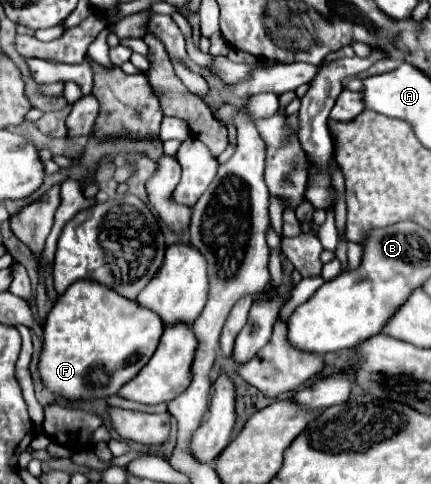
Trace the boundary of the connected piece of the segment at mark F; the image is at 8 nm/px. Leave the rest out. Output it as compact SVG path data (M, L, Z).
M74 282L58 296L44 324L40 380L54 396L70 402L110 398L150 360L162 332L164 324L152 310L96 282Z

